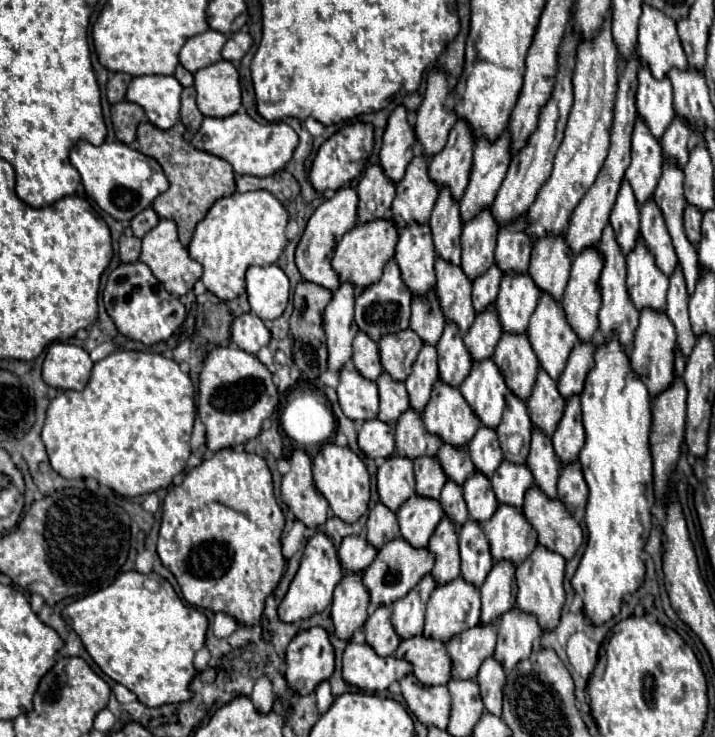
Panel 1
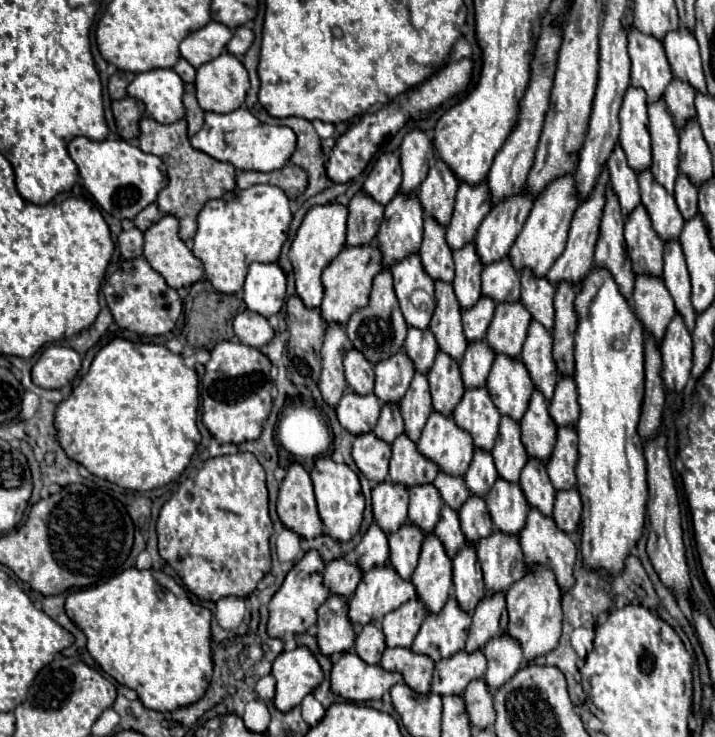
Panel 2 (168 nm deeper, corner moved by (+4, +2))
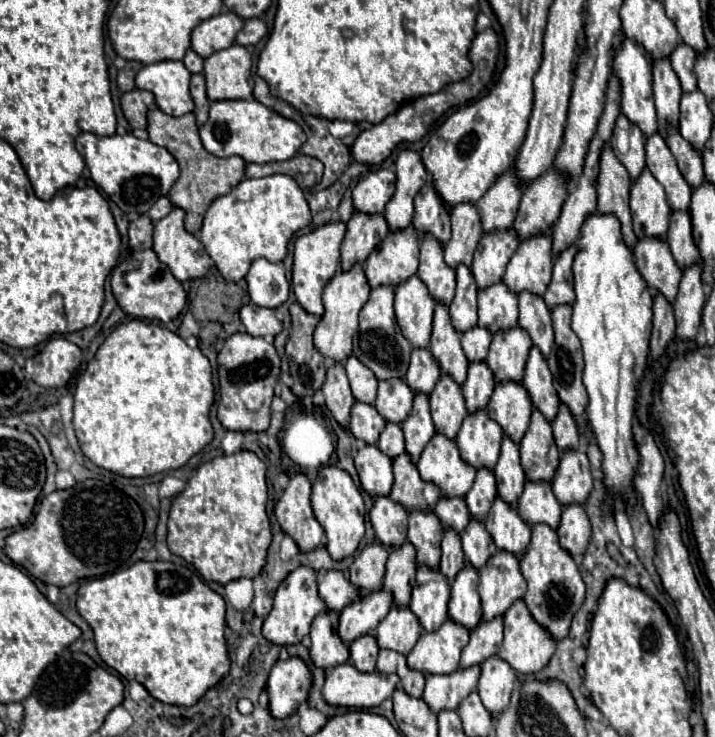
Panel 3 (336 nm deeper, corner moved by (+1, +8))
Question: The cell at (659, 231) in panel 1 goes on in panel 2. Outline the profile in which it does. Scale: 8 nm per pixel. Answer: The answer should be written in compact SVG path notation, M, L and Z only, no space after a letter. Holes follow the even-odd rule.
M644 169L638 173L638 183L640 183L642 203L650 213L656 233L664 241L676 239L682 233L684 217L680 215L680 211L676 207L674 195L670 195L660 183L656 183L650 169Z

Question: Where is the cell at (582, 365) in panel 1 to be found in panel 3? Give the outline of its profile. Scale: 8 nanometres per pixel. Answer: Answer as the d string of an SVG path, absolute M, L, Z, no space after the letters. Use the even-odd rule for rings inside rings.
M565 403L559 405L559 413L551 423L553 437L559 449L577 449L581 445L581 433L577 429L575 417Z

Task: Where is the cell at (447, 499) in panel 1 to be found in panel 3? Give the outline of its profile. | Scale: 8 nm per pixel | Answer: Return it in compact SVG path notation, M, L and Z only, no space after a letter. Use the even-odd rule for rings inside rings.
M447 527L443 531L441 551L443 551L441 553L441 569L443 569L443 573L447 573L447 579L453 581L455 575L459 573L459 569L463 569L463 565L465 565L461 535L453 527Z

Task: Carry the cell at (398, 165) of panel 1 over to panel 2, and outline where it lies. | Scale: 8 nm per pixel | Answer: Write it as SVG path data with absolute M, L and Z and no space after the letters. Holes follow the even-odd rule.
M384 153L378 157L376 165L368 173L362 191L370 199L374 199L380 205L388 205L392 201L392 195L400 189L402 183L402 169L400 161L394 153Z

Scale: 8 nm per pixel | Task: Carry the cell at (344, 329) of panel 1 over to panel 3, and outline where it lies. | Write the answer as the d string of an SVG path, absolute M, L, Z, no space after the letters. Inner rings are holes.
M333 361L327 369L327 379L323 383L323 395L325 395L325 407L333 413L333 417L347 427L349 421L349 409L355 401L347 375L345 375L345 367L339 361Z

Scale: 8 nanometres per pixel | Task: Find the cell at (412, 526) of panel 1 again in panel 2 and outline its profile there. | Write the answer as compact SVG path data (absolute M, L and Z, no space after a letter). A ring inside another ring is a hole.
M404 525L396 533L388 535L388 545L390 545L390 567L402 577L408 579L412 577L412 571L416 569L420 547L422 547L424 535L414 527L414 525Z

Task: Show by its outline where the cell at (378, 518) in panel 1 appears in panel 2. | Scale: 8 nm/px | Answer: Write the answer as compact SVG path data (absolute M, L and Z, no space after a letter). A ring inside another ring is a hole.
M372 525L368 533L362 537L360 545L354 549L356 553L356 565L360 571L370 571L372 567L384 565L388 561L388 539L386 533L378 527Z

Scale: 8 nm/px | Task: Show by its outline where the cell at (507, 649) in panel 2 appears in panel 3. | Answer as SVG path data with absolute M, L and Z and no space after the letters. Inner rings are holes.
M499 655L489 657L481 665L481 679L477 691L481 693L479 697L491 715L507 707L515 679L517 679L515 669Z

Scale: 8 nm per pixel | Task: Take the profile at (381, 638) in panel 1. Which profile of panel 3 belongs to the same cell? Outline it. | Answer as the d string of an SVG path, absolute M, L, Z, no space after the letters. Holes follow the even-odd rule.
M371 633L355 639L349 645L349 653L351 653L351 663L359 671L375 671L375 663L377 663L377 655L379 655L379 645L377 645L377 639Z

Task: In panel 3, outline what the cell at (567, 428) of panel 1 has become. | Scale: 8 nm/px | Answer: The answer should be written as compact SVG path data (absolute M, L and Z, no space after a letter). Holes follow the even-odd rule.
M565 449L551 485L561 505L583 503L593 489L591 463L587 453L577 449Z

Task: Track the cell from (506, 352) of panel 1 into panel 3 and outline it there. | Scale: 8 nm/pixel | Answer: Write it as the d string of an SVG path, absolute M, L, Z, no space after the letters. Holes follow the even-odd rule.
M499 381L487 403L487 411L491 413L491 417L495 417L495 421L499 421L505 435L519 443L529 427L533 403L521 383Z

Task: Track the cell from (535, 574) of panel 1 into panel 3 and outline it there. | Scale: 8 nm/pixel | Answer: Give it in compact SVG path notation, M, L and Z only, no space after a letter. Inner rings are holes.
M517 599L507 609L507 613L503 615L503 623L505 623L505 639L503 639L503 645L499 649L499 657L503 657L519 673L531 675L531 673L537 673L539 669L543 669L547 665L547 661L551 659L551 655L555 653L557 641L543 625L539 625L533 619L533 615L529 613L523 599Z

